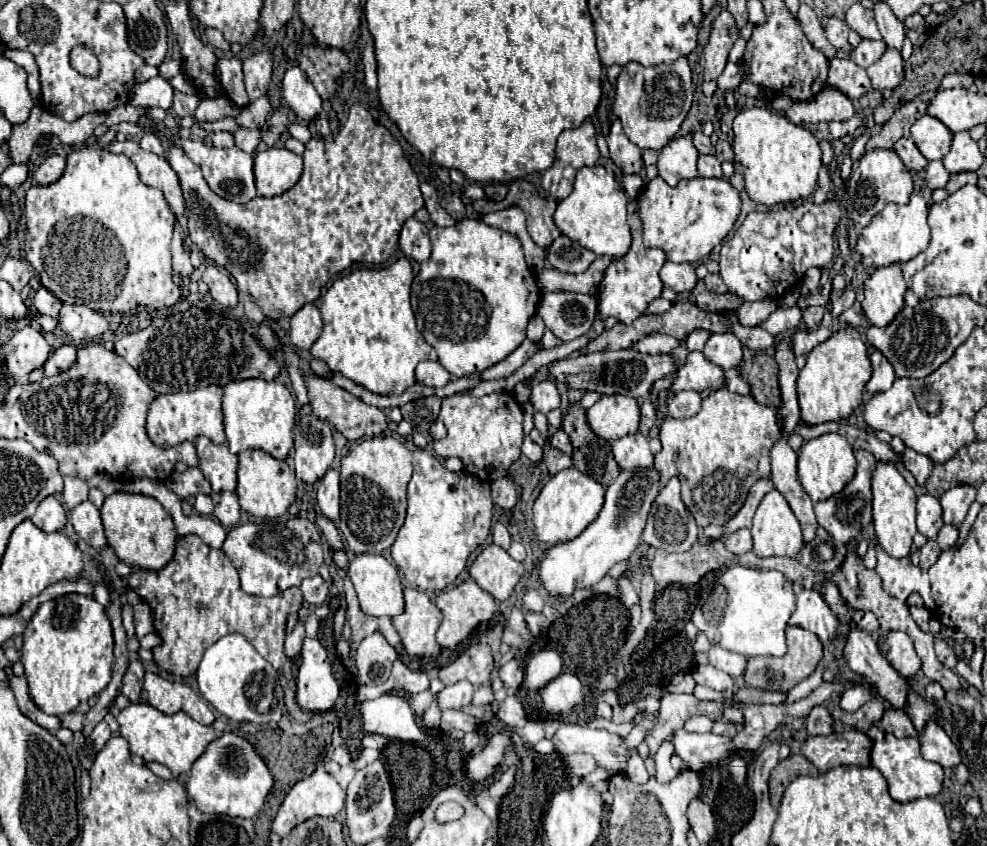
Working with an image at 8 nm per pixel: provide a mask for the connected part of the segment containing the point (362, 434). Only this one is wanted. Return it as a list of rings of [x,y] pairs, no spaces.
[[[304,374],[304,382],[306,382],[306,388],[308,388],[308,398],[310,398],[310,408],[312,412],[332,424],[338,432],[342,432],[350,442],[354,440],[360,440],[360,438],[370,438],[370,436],[380,436],[384,430],[386,430],[386,414],[380,410],[380,408],[374,408],[374,406],[368,406],[364,402],[360,402],[358,398],[352,398],[350,392],[346,392],[344,388],[336,386],[332,380],[326,380],[326,378],[320,378],[316,374]]]

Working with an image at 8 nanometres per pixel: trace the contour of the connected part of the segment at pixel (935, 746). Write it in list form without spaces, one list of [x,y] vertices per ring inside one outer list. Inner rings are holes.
[[[928,722],[926,728],[918,734],[918,740],[922,744],[922,754],[926,760],[938,762],[943,768],[952,768],[960,764],[958,748],[936,722]]]

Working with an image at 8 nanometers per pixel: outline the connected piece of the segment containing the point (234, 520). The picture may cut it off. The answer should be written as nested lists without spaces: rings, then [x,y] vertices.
[[[212,492],[210,496],[214,502],[214,516],[222,526],[230,528],[240,522],[240,504],[236,492]]]

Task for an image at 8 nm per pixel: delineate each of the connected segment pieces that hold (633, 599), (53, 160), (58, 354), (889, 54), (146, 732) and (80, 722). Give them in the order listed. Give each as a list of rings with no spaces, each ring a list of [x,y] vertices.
[[[620,578],[620,580],[618,580],[618,586],[620,586],[620,592],[622,592],[622,598],[620,598],[620,600],[622,600],[626,606],[634,606],[634,604],[640,602],[634,586],[632,586],[626,578]]]
[[[48,156],[46,160],[40,162],[40,166],[34,172],[34,182],[36,184],[52,184],[56,182],[66,166],[66,158],[64,156]]]
[[[64,344],[58,350],[54,350],[52,356],[44,364],[44,374],[56,376],[56,374],[68,370],[76,362],[76,352],[78,352],[78,348],[72,344]]]
[[[886,48],[882,58],[868,66],[868,76],[872,80],[872,86],[880,92],[890,92],[896,88],[904,78],[904,60],[896,48]]]
[[[146,702],[128,704],[124,710],[120,710],[116,722],[120,726],[120,734],[130,742],[132,754],[142,756],[146,762],[164,764],[174,776],[188,774],[192,762],[196,762],[196,758],[200,758],[200,754],[206,750],[208,742],[218,736],[212,726],[198,724],[184,712],[164,714]]]
[[[82,712],[64,714],[64,716],[62,716],[62,724],[64,724],[66,728],[70,728],[72,732],[80,732],[82,726],[84,726],[84,714],[82,714]]]

